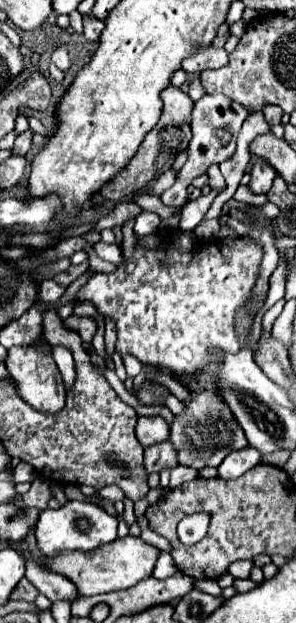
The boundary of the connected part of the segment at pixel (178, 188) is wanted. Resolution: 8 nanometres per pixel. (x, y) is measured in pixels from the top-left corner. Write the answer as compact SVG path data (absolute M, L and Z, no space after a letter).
M205 95L205 97L201 97L195 103L195 107L193 107L193 119L191 119L193 139L189 143L187 163L179 169L175 183L167 191L163 191L163 195L161 195L161 201L167 207L179 207L179 205L183 205L185 199L187 199L187 187L189 187L189 183L195 177L199 177L201 173L205 173L211 163L221 163L221 161L225 161L227 157L233 155L241 123L247 119L247 115L249 115L249 111L245 111L245 107L241 107L241 103L235 103L235 101L227 99L225 95Z

